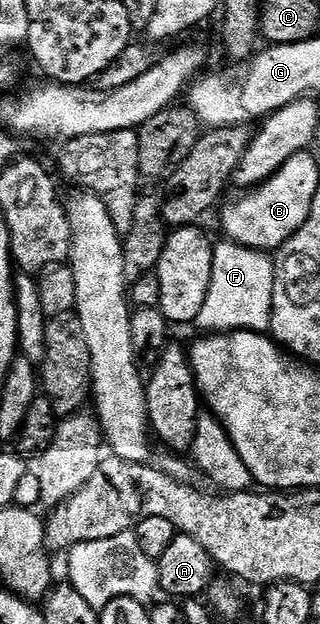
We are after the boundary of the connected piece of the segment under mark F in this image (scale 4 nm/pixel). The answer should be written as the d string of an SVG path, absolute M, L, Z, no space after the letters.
M229 242L221 243L214 244L208 298L204 298L204 306L200 306L197 327L202 327L201 331L206 334L235 330L265 333L270 327L274 261L267 253L258 252L254 248L245 248Z

